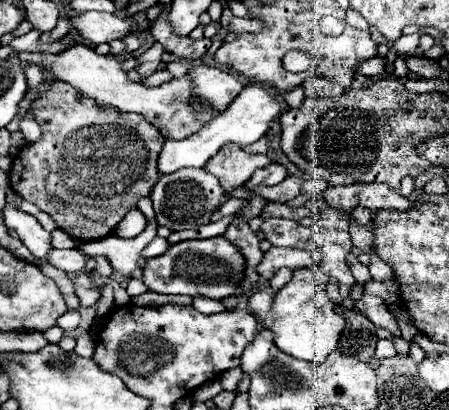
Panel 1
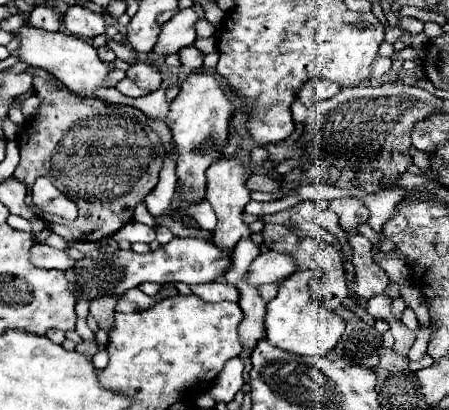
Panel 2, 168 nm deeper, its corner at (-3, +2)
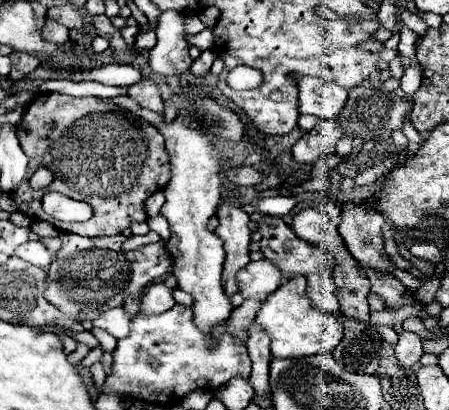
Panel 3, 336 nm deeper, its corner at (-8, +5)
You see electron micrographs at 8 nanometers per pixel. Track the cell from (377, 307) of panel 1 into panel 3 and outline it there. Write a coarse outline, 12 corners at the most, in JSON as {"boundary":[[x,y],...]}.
{"boundary":[[402,331],[394,347],[398,363],[412,367],[420,361],[422,339]]}

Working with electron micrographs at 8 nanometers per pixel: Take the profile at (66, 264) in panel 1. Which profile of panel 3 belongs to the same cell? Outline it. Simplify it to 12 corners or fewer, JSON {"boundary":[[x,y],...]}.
{"boundary":[[40,241],[22,243],[20,259],[48,269],[54,253]]}

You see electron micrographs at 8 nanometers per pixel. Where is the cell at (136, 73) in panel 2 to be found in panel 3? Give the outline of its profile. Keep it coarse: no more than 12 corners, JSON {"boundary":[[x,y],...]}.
{"boundary":[[144,75],[128,95],[146,109],[162,113],[160,85]]}

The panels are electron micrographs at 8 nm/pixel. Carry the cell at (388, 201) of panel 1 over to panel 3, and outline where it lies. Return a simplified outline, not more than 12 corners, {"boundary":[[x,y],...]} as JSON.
{"boundary":[[342,207],[338,233],[362,269],[390,271],[384,217]]}

